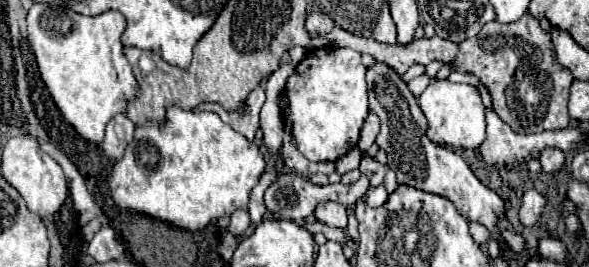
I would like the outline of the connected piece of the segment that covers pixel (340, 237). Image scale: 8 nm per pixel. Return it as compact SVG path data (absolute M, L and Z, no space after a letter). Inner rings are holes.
M315 221L315 227L319 227L317 231L321 231L329 241L335 241L335 243L339 243L339 245L345 245L347 243L347 239L345 239L345 233L341 231L341 229L335 229L335 227L327 227L327 225L323 225L323 223L317 223Z

